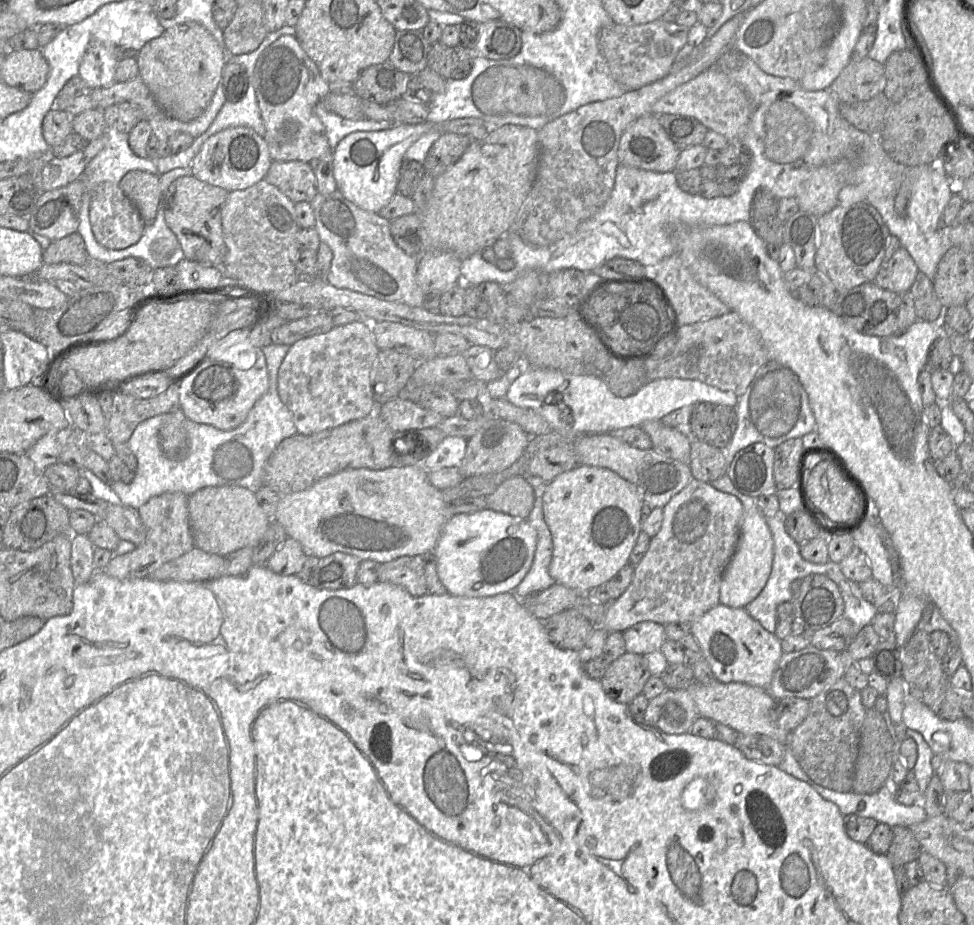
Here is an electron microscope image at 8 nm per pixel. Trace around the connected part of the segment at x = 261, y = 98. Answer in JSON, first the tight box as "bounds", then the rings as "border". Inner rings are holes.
{"bounds":[251,34,331,163],"border":[[[287,34],[268,46],[256,61],[251,85],[254,88],[260,115],[265,126],[264,140],[272,161],[302,161],[309,163],[331,152],[325,128],[315,113],[315,107],[330,93],[330,85],[322,78],[316,64],[301,48],[295,35]]]}

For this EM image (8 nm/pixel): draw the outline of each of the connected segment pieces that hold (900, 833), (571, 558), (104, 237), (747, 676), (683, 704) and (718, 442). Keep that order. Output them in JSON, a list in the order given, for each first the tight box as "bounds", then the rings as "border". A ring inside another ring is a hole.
[{"bounds":[886,827,921,868],"border":[[[910,827],[892,828],[892,843],[886,855],[894,868],[904,868],[907,863],[917,861],[921,852],[921,846]]]},{"bounds":[542,465,644,593],"border":[[[579,465],[547,482],[542,492],[544,520],[552,537],[549,574],[555,583],[579,593],[605,584],[629,563],[629,557],[641,532],[644,505],[637,488],[615,472],[595,466]]]},{"bounds":[89,182,145,250],"border":[[[103,182],[92,190],[89,219],[96,241],[110,250],[127,248],[141,238],[145,223],[136,207],[124,195],[119,184]]]},{"bounds":[691,603,784,689],"border":[[[719,603],[691,622],[691,633],[715,679],[723,683],[740,682],[767,689],[784,653],[781,640],[752,618],[745,608],[732,608]]]},{"bounds":[643,689,698,734],"border":[[[666,689],[649,700],[643,720],[667,734],[683,734],[698,717],[697,707],[685,690]]]},{"bounds":[690,402,737,449],"border":[[[709,402],[695,404],[690,427],[692,440],[723,449],[731,441],[737,427],[735,407]]]}]

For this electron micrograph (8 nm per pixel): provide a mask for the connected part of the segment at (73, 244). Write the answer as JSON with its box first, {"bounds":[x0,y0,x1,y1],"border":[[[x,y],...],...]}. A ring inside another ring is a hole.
{"bounds":[42,232,88,266],"border":[[[78,232],[51,241],[50,246],[42,254],[44,264],[67,263],[83,266],[88,258],[84,240]]]}

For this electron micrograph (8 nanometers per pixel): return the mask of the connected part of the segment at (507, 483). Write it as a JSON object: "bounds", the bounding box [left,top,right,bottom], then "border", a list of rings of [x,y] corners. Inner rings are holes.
{"bounds":[485,476,535,520],"border":[[[514,476],[502,482],[485,499],[488,509],[526,520],[534,506],[535,490],[525,476]]]}

